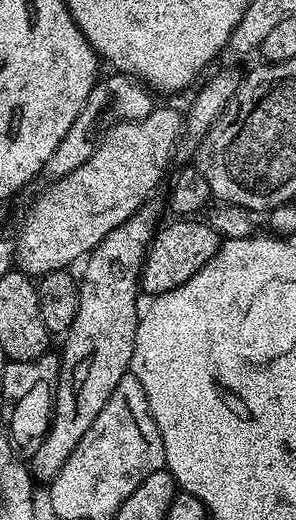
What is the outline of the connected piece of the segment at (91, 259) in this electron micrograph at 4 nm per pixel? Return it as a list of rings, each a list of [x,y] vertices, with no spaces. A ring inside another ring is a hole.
[[[153,205],[141,206],[137,214],[131,216],[120,228],[112,228],[104,240],[94,250],[91,250],[85,259],[82,274],[80,273],[80,308],[76,312],[76,320],[72,328],[66,331],[62,350],[60,349],[60,361],[62,367],[58,373],[58,397],[54,399],[54,416],[50,420],[50,431],[46,438],[36,448],[36,452],[29,455],[28,469],[39,483],[49,484],[64,468],[68,456],[76,452],[76,444],[92,428],[92,420],[100,416],[100,408],[112,396],[112,388],[120,384],[122,377],[130,369],[132,360],[132,348],[136,344],[136,328],[140,317],[140,305],[138,306],[138,294],[140,295],[140,279],[142,276],[142,265],[146,259],[146,250],[150,241],[154,239],[156,227],[159,225],[158,214],[152,208]]]

